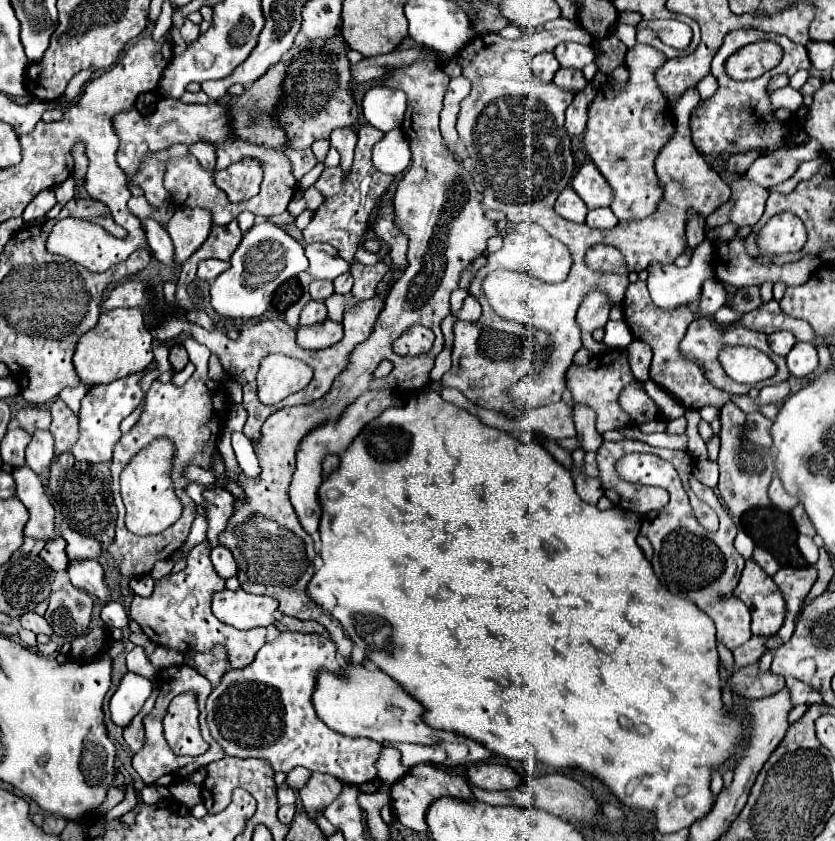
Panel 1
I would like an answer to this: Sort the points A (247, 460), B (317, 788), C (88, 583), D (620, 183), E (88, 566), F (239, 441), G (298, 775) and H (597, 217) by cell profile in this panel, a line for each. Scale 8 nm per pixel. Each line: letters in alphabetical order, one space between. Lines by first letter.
A F
B
C E
D
G
H

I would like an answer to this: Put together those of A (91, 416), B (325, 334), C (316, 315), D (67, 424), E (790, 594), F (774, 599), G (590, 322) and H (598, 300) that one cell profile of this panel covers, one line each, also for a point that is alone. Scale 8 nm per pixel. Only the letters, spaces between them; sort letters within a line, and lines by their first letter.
A
B
C
D
E
F
G H

